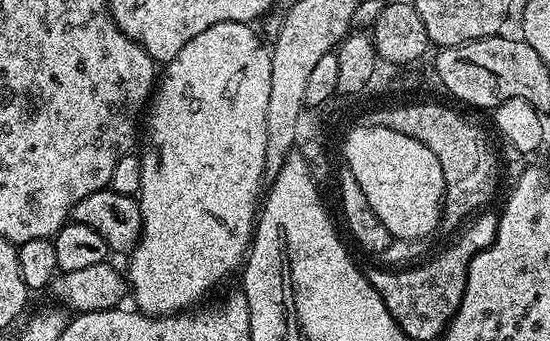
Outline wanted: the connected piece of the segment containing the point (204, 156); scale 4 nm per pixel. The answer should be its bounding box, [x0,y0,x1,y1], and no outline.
[126,22,271,316]

